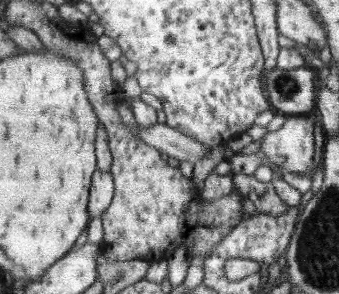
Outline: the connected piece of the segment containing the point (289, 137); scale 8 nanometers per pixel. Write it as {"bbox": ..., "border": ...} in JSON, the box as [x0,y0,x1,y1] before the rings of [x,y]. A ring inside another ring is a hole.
{"bbox":[260,115,316,174],"border":[[[302,115],[288,116],[282,128],[262,137],[260,154],[283,171],[306,174],[316,170],[314,158],[316,120]]]}

